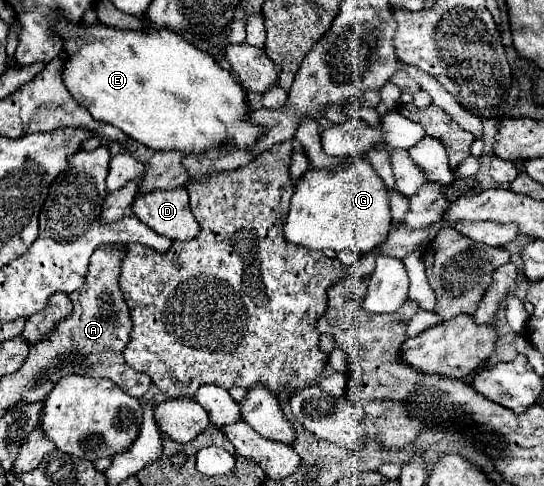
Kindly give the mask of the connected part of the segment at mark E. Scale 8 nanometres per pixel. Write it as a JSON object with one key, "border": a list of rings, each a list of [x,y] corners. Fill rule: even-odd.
{"border":[[[59,19],[55,29],[67,39],[63,81],[69,93],[93,115],[93,119],[119,127],[137,143],[153,151],[179,151],[187,157],[199,157],[221,145],[233,145],[239,151],[251,151],[257,139],[265,135],[265,127],[249,121],[251,107],[247,93],[231,75],[231,71],[223,69],[209,53],[193,47],[175,31],[123,31],[105,27],[101,23],[85,27],[83,23],[69,25],[65,19]]]}

